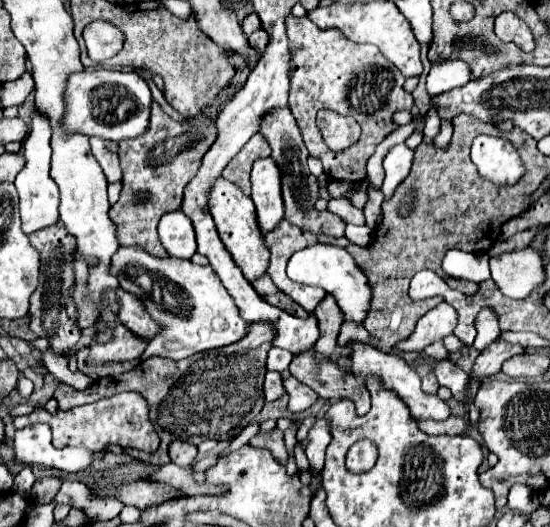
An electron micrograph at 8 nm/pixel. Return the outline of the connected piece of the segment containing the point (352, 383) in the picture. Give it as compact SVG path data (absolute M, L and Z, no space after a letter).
M309 348L307 352L293 356L289 370L299 382L313 388L321 398L349 398L359 414L367 414L369 392L363 380L339 370L335 360L319 360L319 354Z

